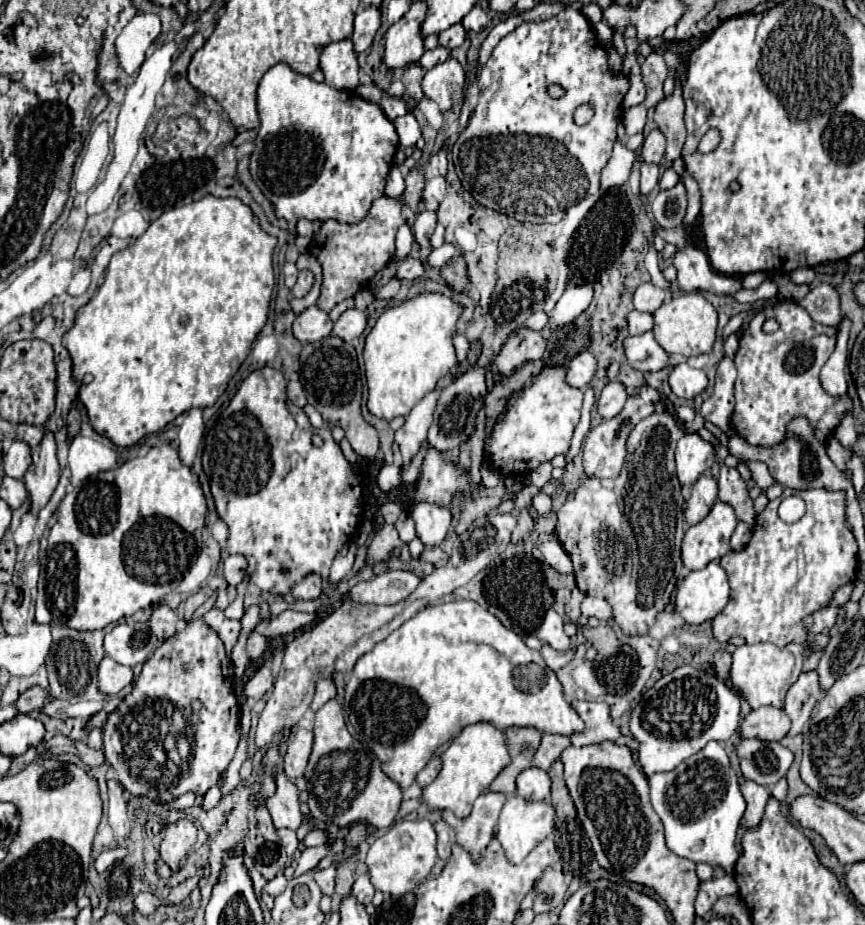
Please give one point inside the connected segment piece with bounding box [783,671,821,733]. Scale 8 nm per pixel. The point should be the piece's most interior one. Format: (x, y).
(804, 693)

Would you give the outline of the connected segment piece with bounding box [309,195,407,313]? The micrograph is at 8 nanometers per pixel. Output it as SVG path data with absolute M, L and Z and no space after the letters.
M383 195L373 201L367 217L361 223L347 225L347 223L337 223L333 219L323 221L321 231L313 239L311 249L309 249L317 257L321 269L323 269L321 295L317 301L319 309L329 313L343 299L355 297L355 293L361 291L365 285L369 287L375 273L381 271L395 257L397 229L407 223L401 215L403 205L405 205L403 199Z

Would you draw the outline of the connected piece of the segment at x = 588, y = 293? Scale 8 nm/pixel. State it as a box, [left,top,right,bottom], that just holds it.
[551,285,593,329]

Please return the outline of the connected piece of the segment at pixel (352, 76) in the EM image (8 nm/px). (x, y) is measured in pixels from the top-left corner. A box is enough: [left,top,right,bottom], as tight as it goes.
[321,39,359,91]

